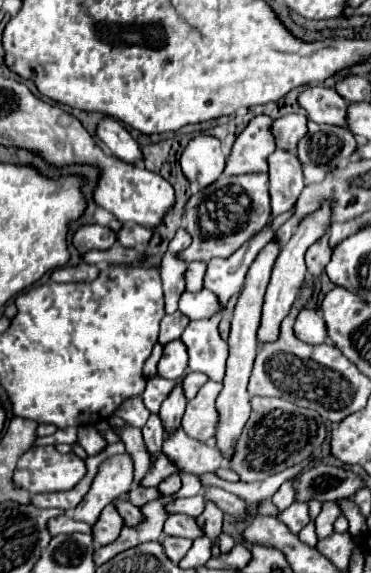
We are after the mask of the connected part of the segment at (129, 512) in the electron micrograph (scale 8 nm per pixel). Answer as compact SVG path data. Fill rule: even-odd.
M116 498L112 504L114 504L114 506L118 506L118 514L122 514L124 522L126 522L128 526L136 526L136 524L140 524L140 522L142 522L140 508L136 508L134 504L130 504L128 500L124 500L124 498Z

